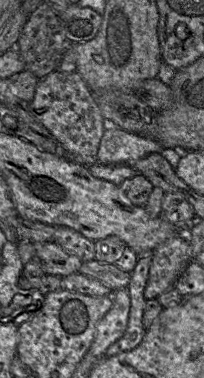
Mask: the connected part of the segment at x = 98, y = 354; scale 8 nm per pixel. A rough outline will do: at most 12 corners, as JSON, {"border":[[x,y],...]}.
{"border":[[128,288],[112,294],[113,306],[98,323],[87,353],[99,360],[126,332]]}

